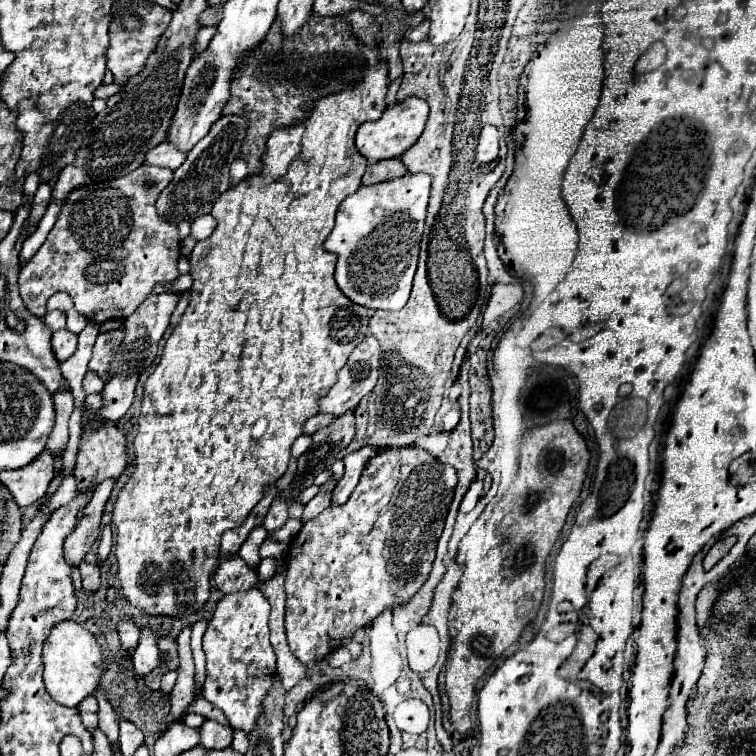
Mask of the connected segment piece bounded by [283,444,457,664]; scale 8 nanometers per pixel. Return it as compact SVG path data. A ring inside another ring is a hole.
M415 444L403 448L381 448L373 458L369 458L357 488L345 504L331 504L319 516L303 524L293 544L297 550L287 552L287 568L283 572L287 592L287 642L291 652L303 664L321 660L333 648L341 646L341 638L371 624L385 608L407 602L419 590L431 570L435 546L443 532L455 484L455 470L441 464L435 456Z

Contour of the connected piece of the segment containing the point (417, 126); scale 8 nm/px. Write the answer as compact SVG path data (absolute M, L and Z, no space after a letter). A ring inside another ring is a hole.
M409 96L403 102L397 102L395 106L387 108L379 120L361 124L357 130L357 136L355 136L355 146L367 160L385 160L385 158L401 156L421 136L423 126L427 122L427 114L429 114L427 102L421 98L415 98L415 96Z

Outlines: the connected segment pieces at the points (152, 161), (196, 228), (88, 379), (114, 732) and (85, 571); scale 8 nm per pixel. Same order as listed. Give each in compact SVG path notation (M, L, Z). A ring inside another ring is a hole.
M167 142L157 144L153 150L149 150L149 154L145 154L145 164L165 166L165 168L171 168L171 170L181 166L183 160L185 160L185 154L181 154L175 146L169 146Z
M205 214L205 216L201 216L201 218L191 222L191 236L195 240L205 240L205 238L209 238L211 232L213 232L213 218L211 218L211 214Z
M87 370L85 378L83 378L83 390L85 390L87 394L93 394L93 392L101 392L103 386L105 386L105 384L101 384L101 378L97 378L95 372Z
M101 684L93 690L93 698L99 704L99 712L97 712L99 714L99 730L107 736L109 744L117 748L119 746L119 726L117 726L117 718L115 718L113 706L109 704L109 700L107 700L105 690L103 690Z
M81 562L79 564L79 572L81 572L81 580L83 580L83 588L85 590L97 590L99 588L99 566L97 564L87 564Z

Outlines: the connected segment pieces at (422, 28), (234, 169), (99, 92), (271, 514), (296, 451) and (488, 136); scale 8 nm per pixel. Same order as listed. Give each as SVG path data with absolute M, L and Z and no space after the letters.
M425 20L425 22L419 24L417 28L407 30L407 32L405 32L405 38L407 38L409 42L413 42L413 44L419 44L419 42L427 40L427 32L429 32L429 22Z
M241 156L231 164L231 184L239 182L243 176L247 174L247 160L243 160Z
M117 82L110 84L103 83L97 90L95 90L95 98L103 98L103 100L107 100L107 98L111 98L113 94L117 94L121 88L123 88L123 84L117 84Z
M277 496L277 498L271 502L271 506L269 506L267 514L265 514L263 526L265 526L267 532L273 532L273 530L281 528L281 526L285 524L287 518L289 518L289 516L287 516L287 504L285 504L283 498Z
M299 436L299 438L293 442L293 446L291 446L291 456L293 456L293 458L299 458L309 446L311 446L311 438L309 438L309 436Z
M495 124L481 128L481 142L477 142L477 168L493 162L499 156L499 130Z

